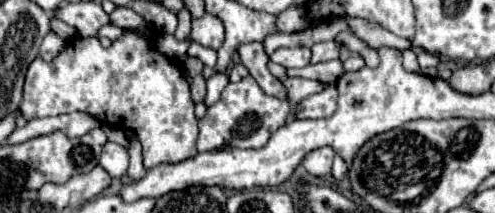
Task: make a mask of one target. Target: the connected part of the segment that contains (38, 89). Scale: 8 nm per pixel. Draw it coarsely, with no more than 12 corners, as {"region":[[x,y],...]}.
{"region":[[145,33],[71,39],[21,115],[137,131],[143,165],[197,155],[181,67]]}

